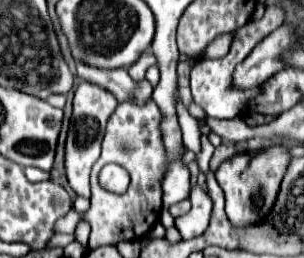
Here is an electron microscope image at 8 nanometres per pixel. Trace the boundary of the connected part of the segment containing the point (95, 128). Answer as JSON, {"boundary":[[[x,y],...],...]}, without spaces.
{"boundary":[[[81,82],[75,90],[73,118],[71,118],[71,126],[69,126],[67,144],[65,144],[65,168],[67,168],[67,180],[79,196],[89,198],[89,192],[91,192],[89,190],[89,172],[101,154],[101,138],[105,132],[105,124],[117,104],[119,104],[117,98],[109,90],[103,90],[97,84]]]}

